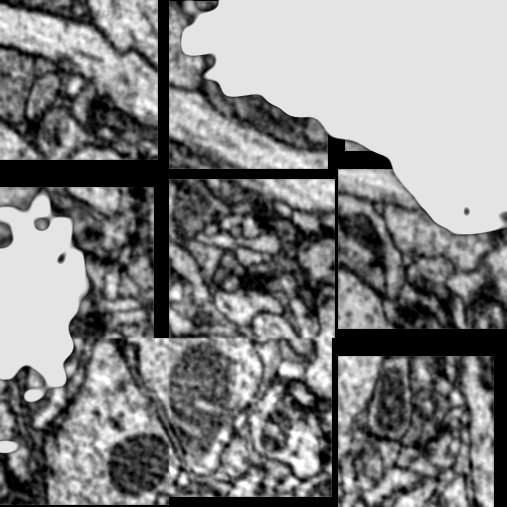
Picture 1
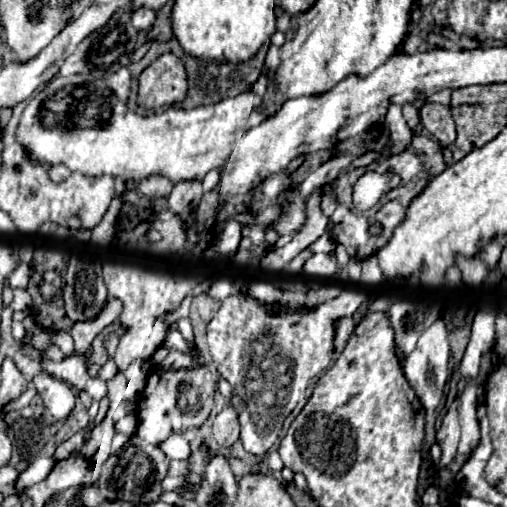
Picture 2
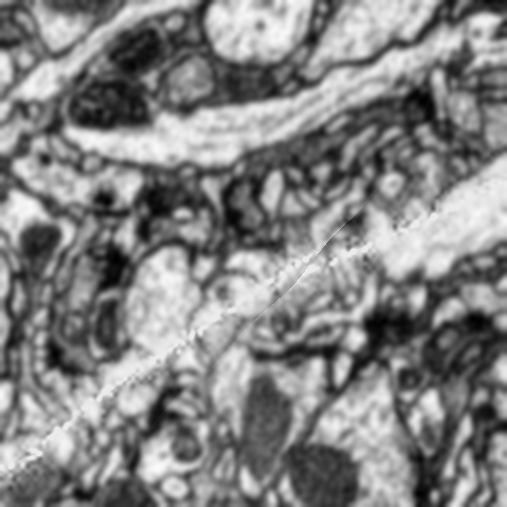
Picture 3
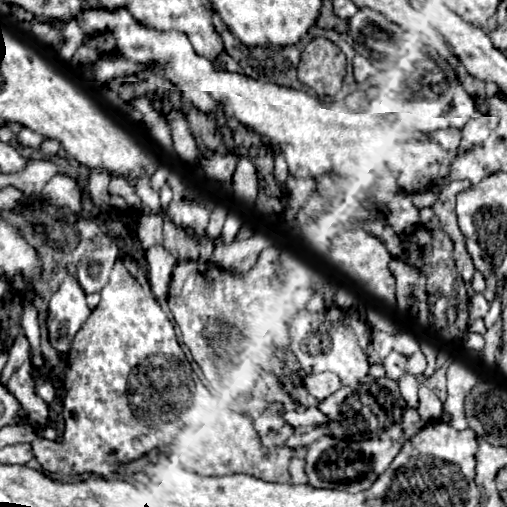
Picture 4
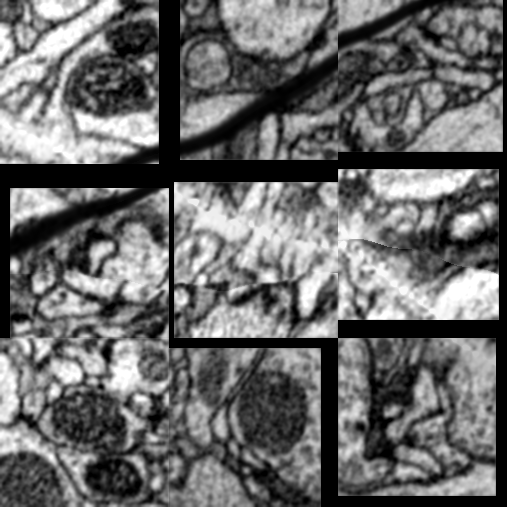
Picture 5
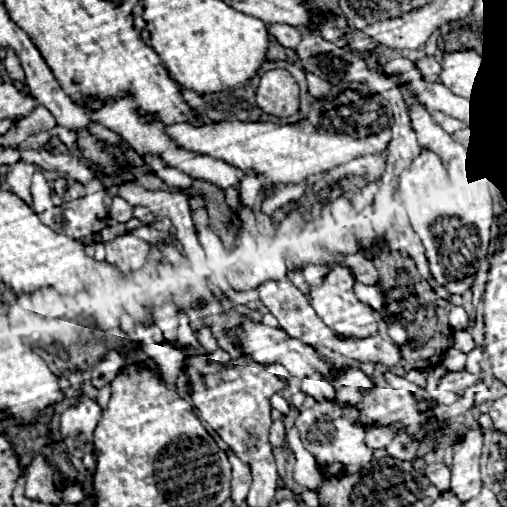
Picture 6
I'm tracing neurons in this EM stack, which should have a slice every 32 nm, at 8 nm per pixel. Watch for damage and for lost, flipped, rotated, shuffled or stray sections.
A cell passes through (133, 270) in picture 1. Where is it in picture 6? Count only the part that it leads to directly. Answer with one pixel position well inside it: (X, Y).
(129, 252)

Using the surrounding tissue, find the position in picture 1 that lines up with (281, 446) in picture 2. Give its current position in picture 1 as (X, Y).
(178, 466)

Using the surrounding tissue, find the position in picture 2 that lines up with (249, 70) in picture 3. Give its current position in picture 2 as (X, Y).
(217, 69)

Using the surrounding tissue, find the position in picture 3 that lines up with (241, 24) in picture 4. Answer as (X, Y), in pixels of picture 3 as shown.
(275, 53)

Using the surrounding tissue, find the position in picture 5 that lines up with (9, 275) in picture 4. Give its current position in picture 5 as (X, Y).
(469, 314)

